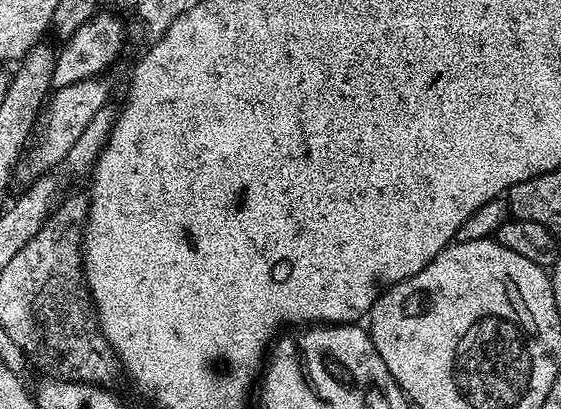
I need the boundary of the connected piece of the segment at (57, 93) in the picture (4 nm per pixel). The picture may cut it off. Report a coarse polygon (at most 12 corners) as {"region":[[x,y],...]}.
{"region":[[103,76],[56,89],[41,114],[36,171],[58,167],[112,101]]}

